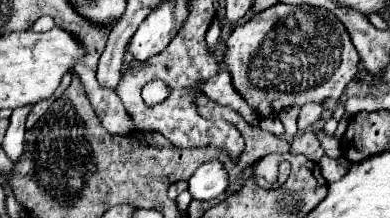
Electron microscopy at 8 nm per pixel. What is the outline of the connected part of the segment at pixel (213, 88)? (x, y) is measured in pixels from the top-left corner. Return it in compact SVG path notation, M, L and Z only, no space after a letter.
M221 70L215 78L209 78L207 82L199 84L199 90L201 90L205 96L209 96L213 102L217 102L217 104L221 104L221 106L227 106L227 108L231 108L231 110L235 110L235 112L239 112L251 126L257 126L257 124L259 124L259 118L257 118L255 110L251 110L249 104L247 104L247 102L237 94L237 90L233 88L229 72Z

